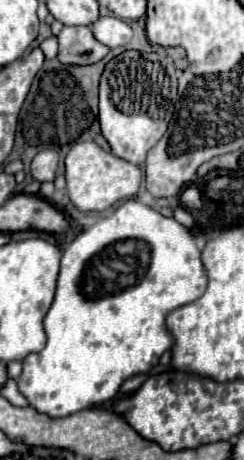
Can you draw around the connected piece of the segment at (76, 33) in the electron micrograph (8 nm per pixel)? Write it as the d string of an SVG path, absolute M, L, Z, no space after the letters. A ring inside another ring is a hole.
M64 27L58 35L58 61L64 65L92 65L108 55L108 47L96 41L90 27Z

